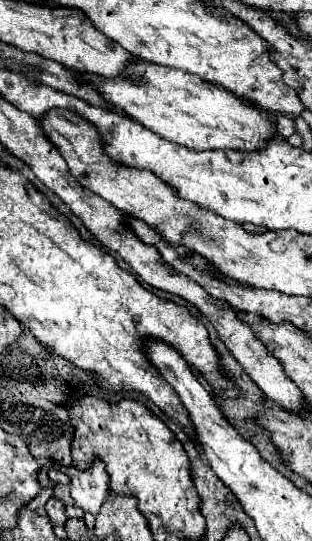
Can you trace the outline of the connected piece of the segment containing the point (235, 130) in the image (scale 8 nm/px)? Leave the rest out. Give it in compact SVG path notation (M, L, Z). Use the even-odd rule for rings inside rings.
M134 60L128 64L128 70L116 78L98 78L94 74L84 74L84 78L96 84L102 96L118 110L130 114L158 136L190 150L256 152L266 148L268 140L276 136L272 114L222 86L208 84L206 80L200 80L200 76L192 76L184 70Z

